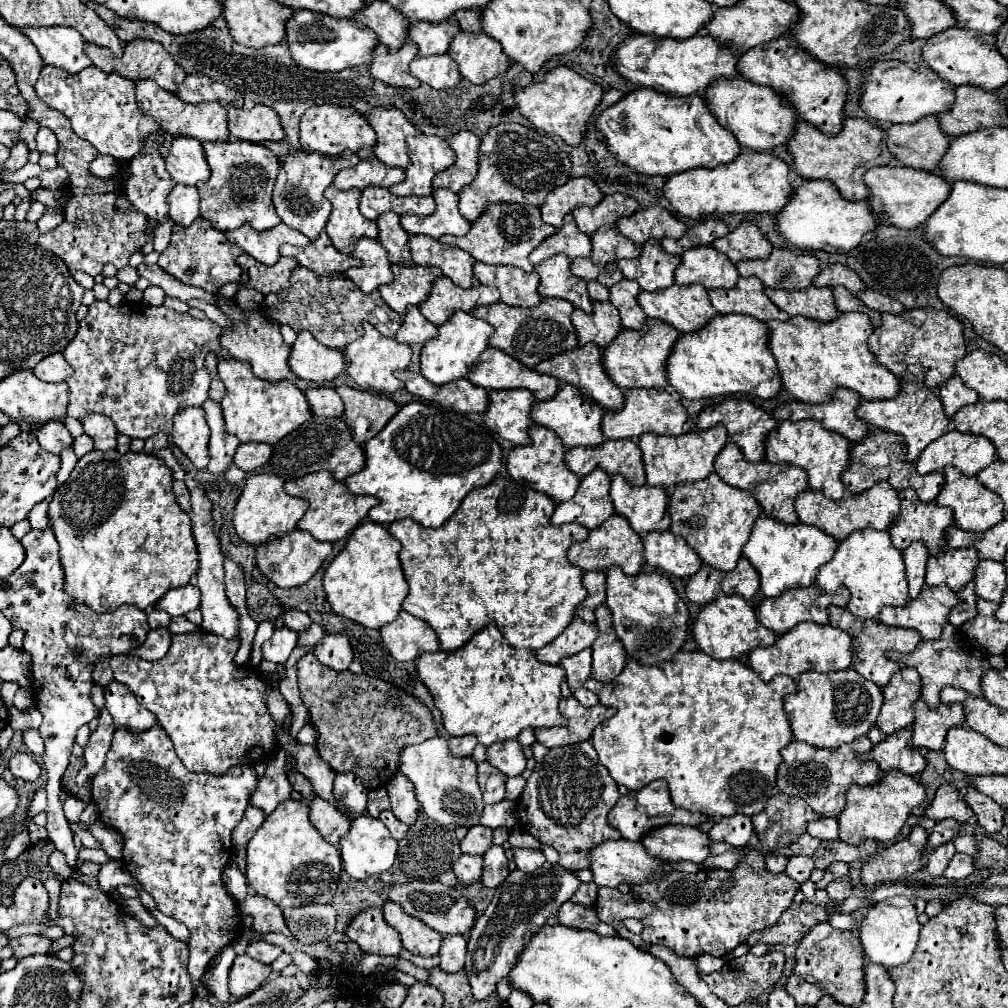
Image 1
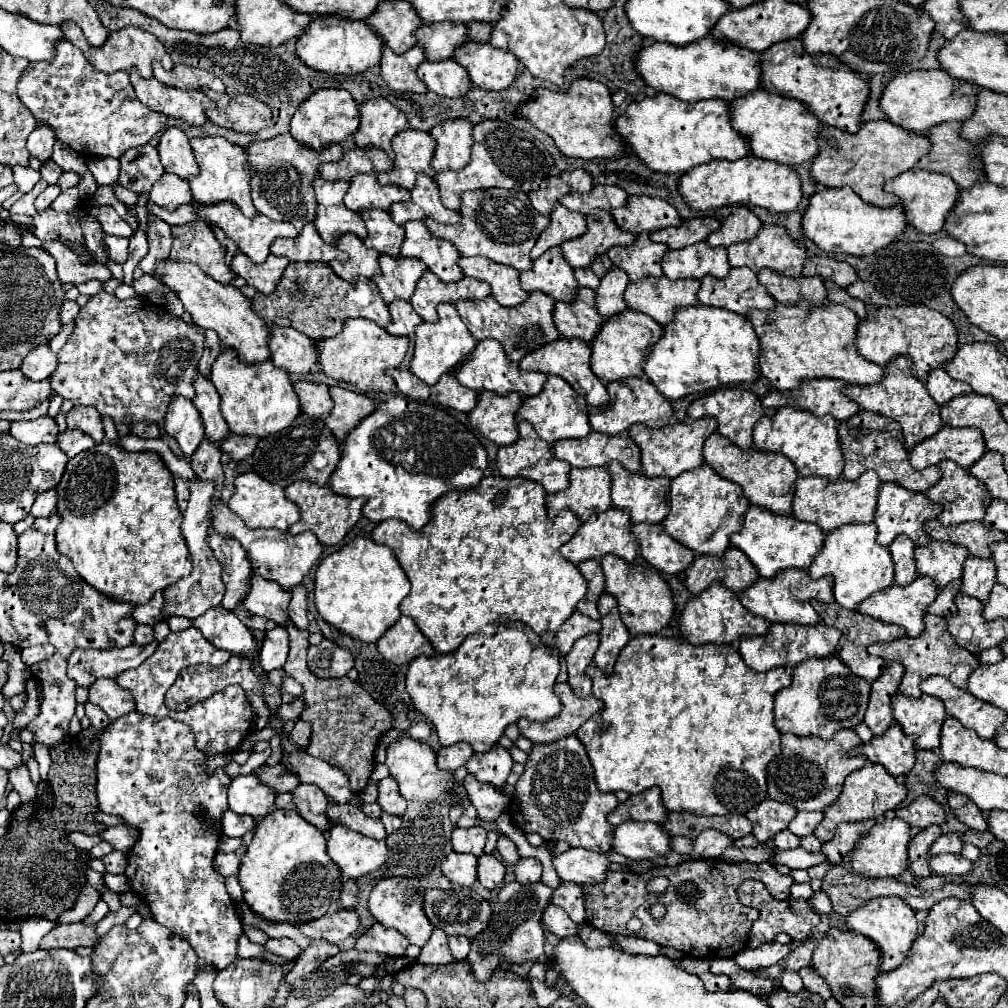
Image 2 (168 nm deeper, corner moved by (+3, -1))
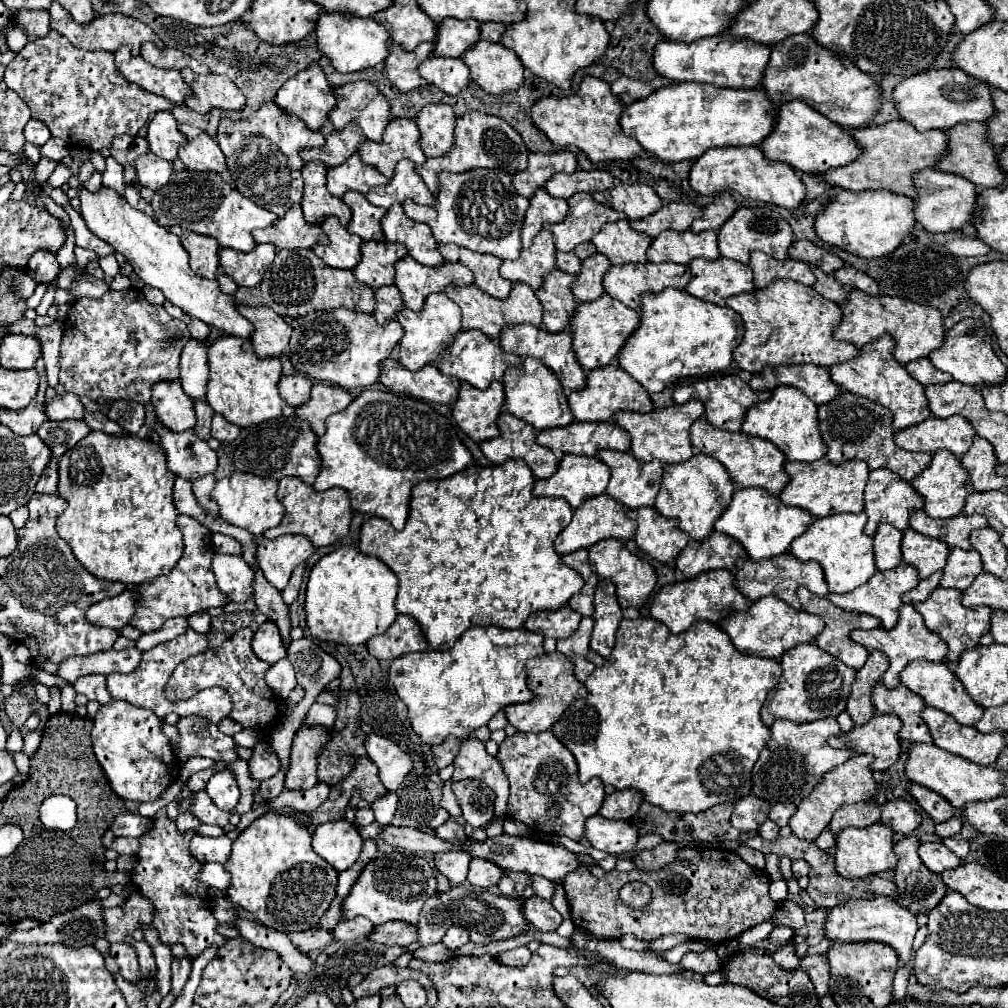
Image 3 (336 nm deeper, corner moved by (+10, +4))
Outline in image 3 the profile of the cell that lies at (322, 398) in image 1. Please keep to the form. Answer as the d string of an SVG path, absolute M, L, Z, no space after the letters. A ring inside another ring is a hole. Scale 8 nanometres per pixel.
M282 377L278 381L280 397L292 407L298 407L310 399L310 387L310 381L304 377Z

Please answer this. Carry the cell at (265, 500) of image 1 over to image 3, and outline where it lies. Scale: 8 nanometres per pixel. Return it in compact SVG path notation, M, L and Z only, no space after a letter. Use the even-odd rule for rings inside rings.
M232 473L220 481L216 481L210 499L216 501L220 517L240 529L246 529L254 535L264 533L266 529L278 525L284 517L284 505L276 499L276 487L278 481L274 479L262 479L256 475L248 475L248 473Z

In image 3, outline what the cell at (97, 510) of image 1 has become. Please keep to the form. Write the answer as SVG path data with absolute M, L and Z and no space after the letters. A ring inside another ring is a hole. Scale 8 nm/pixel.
M90 431L88 437L70 447L58 461L58 493L66 497L68 509L58 519L58 535L72 547L76 559L96 577L138 585L172 571L184 551L182 533L176 525L178 511L172 503L176 475L166 465L166 453L160 443L124 433L124 437Z

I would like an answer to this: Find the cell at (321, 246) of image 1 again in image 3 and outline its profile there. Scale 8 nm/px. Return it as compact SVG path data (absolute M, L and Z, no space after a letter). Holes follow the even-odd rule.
M292 205L274 225L254 231L256 243L272 243L276 249L312 249L314 243L326 243L320 225L310 225L300 205Z

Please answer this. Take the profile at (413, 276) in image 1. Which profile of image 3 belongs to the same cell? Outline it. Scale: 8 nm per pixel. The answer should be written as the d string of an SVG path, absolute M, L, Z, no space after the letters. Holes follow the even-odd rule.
M364 241L362 261L354 267L354 277L372 289L394 283L394 263L406 257L406 247L402 243L388 241Z

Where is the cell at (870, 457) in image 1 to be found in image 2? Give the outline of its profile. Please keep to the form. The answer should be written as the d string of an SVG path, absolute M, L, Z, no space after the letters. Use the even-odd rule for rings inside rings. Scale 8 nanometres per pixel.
M859 412L849 420L839 424L839 444L845 460L843 476L847 480L857 480L863 472L875 470L881 482L895 482L913 492L927 492L941 480L939 466L929 466L925 470L915 470L909 464L909 452L903 446L903 432L897 422L875 412Z

